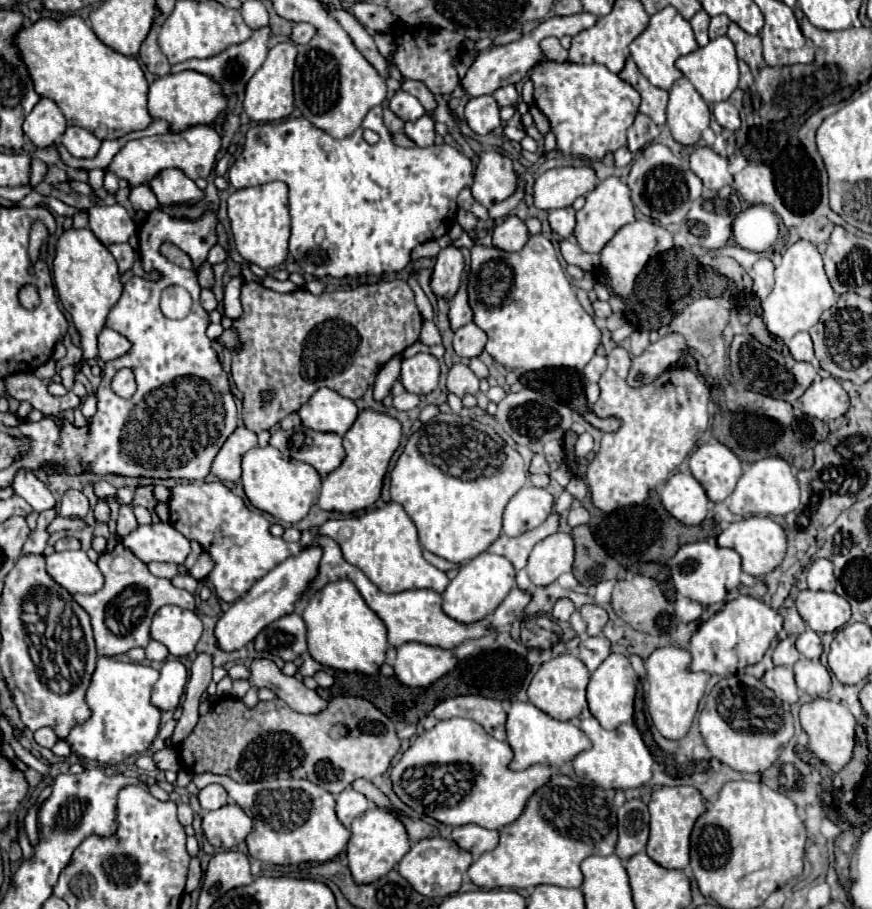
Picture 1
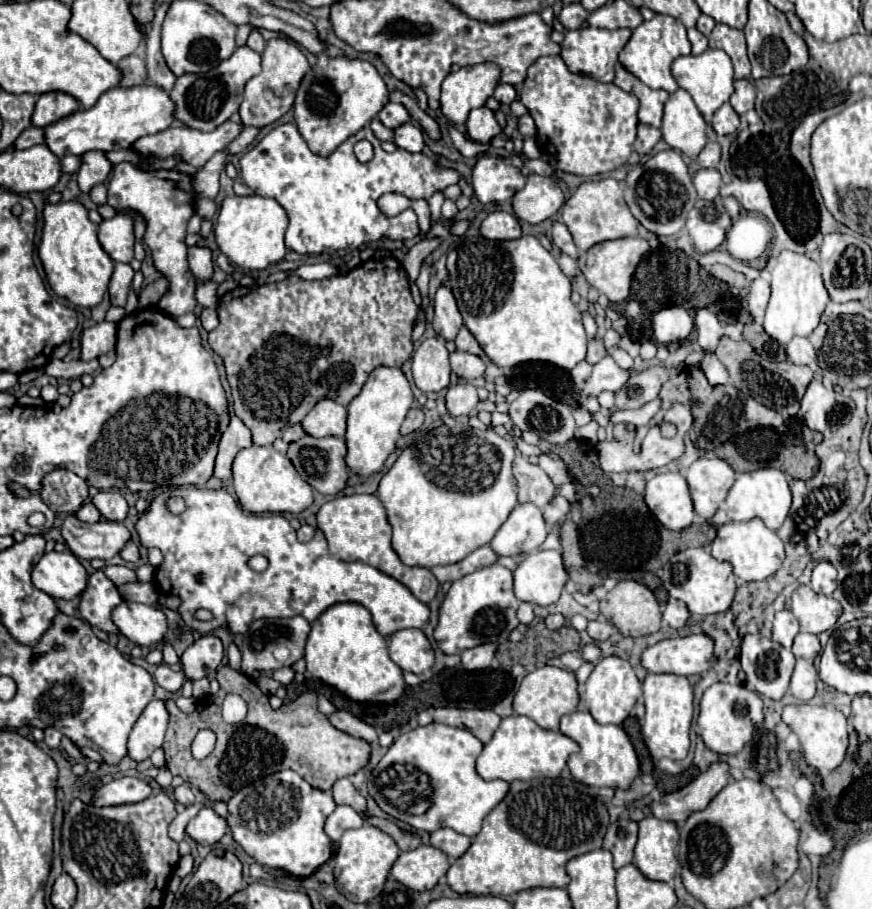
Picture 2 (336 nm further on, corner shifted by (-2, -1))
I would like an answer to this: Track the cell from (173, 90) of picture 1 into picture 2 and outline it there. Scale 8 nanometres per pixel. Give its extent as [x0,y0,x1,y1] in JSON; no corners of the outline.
[45,84,175,156]

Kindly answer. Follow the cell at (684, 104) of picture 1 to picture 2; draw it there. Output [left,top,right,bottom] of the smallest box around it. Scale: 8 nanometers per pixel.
[663,88,707,158]

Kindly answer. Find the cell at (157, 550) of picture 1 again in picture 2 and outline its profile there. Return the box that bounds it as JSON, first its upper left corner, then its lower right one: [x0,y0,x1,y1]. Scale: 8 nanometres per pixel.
[61,514,131,560]

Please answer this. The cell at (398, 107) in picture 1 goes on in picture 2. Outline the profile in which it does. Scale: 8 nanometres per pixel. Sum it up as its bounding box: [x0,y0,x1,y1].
[379,102,411,128]

